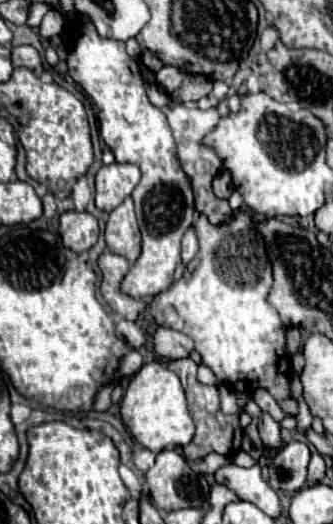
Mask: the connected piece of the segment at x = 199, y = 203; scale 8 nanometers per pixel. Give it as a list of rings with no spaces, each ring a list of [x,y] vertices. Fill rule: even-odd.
[[[146,83],[146,95],[150,99],[150,103],[154,107],[158,107],[166,117],[168,117],[168,123],[170,123],[170,129],[174,133],[174,139],[176,139],[176,145],[178,145],[178,159],[182,163],[182,171],[188,175],[190,183],[192,183],[192,191],[194,191],[194,199],[196,199],[196,211],[198,213],[204,213],[208,217],[210,223],[214,225],[220,225],[228,219],[234,217],[234,211],[228,207],[228,201],[226,199],[218,199],[214,193],[212,193],[212,179],[214,175],[218,175],[218,171],[222,169],[222,163],[220,159],[216,157],[214,151],[210,151],[208,147],[204,147],[200,141],[204,139],[206,133],[210,133],[220,115],[216,109],[188,109],[184,103],[176,103],[158,83]]]

